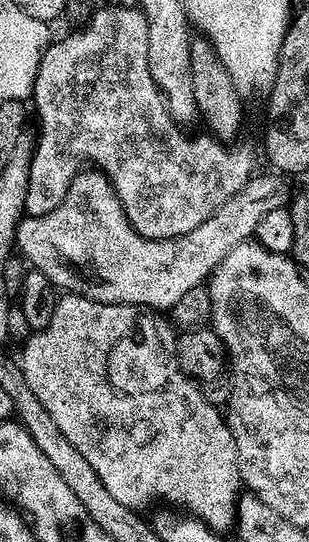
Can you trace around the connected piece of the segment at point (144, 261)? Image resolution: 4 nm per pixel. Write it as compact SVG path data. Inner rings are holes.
M96 168L82 170L85 171L74 175L69 182L67 196L51 213L22 217L17 225L16 251L32 269L42 272L60 291L79 294L97 303L123 303L124 306L143 306L158 312L170 311L187 292L206 283L224 256L256 233L259 220L275 208L286 207L293 195L282 175L258 173L198 228L179 237L147 239L135 232L127 220L109 178Z

